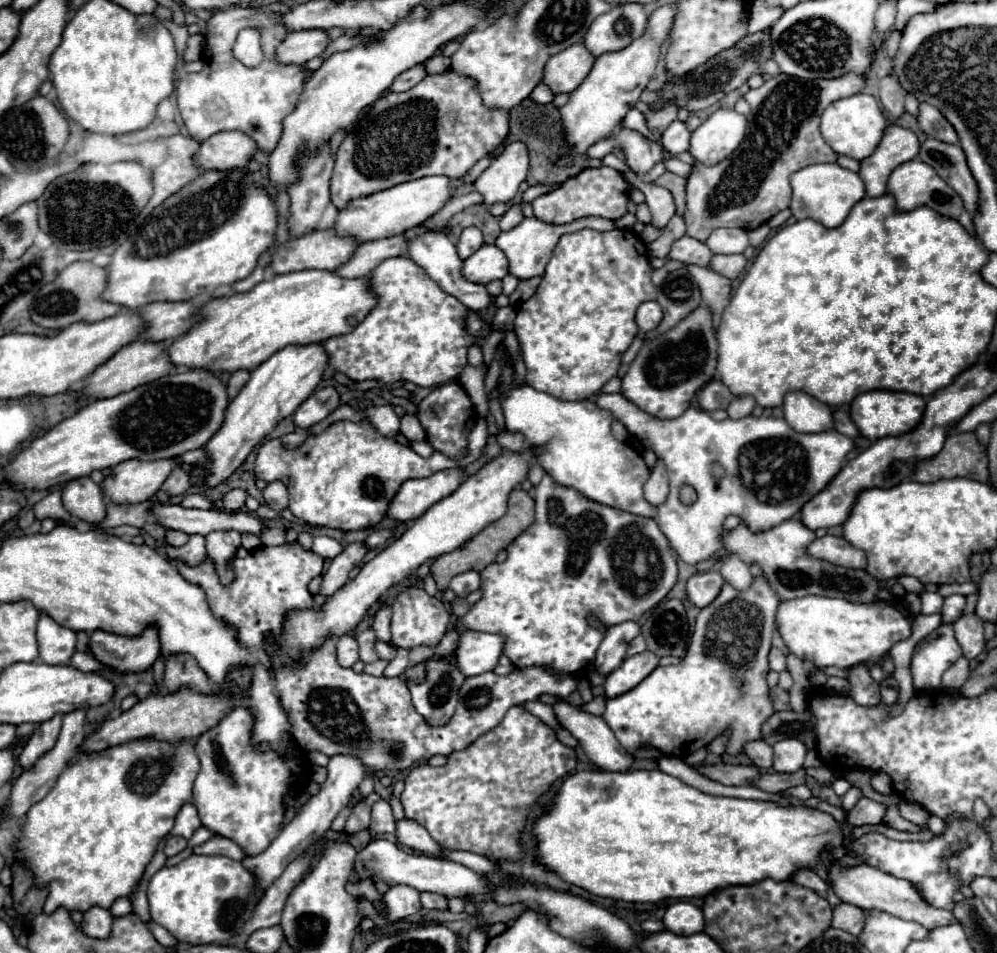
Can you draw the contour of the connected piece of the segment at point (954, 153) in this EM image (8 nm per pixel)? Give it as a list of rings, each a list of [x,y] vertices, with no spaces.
[[[926,139],[920,145],[918,155],[926,165],[930,165],[964,201],[964,207],[970,215],[976,215],[980,209],[980,191],[978,183],[966,163],[966,155],[960,145],[948,145],[938,139]]]

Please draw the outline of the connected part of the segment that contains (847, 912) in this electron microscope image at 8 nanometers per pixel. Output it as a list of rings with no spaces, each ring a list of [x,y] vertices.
[[[840,903],[834,909],[832,927],[848,931],[848,933],[858,937],[862,933],[862,929],[864,929],[864,921],[866,921],[866,913],[860,907],[854,907],[854,905],[848,905],[848,903]]]

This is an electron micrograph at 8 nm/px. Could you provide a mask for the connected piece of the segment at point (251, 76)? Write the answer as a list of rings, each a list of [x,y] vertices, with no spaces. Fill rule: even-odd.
[[[230,7],[212,15],[208,21],[206,47],[202,55],[204,67],[198,73],[188,73],[176,87],[178,107],[192,139],[204,141],[218,131],[244,131],[258,143],[260,151],[274,151],[282,133],[282,117],[294,111],[306,79],[306,67],[280,65],[274,61],[274,49],[284,37],[286,29],[278,25],[276,13],[260,13],[254,7]],[[250,25],[262,29],[260,43],[264,61],[254,69],[242,65],[232,53],[240,29]]]

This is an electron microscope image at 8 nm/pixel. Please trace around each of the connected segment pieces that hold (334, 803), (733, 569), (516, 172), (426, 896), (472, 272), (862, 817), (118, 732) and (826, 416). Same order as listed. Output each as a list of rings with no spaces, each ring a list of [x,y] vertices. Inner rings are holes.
[[[334,755],[334,757],[330,757],[330,763],[328,763],[328,779],[322,785],[320,793],[314,795],[312,799],[308,799],[304,803],[302,811],[296,817],[292,817],[292,821],[280,831],[280,835],[272,841],[272,845],[264,853],[254,855],[254,857],[246,857],[242,861],[248,869],[254,869],[258,881],[262,885],[262,889],[270,887],[282,875],[282,871],[286,869],[286,865],[298,853],[302,853],[302,849],[306,845],[310,845],[310,841],[314,841],[314,837],[318,837],[318,833],[324,833],[332,825],[332,821],[340,813],[340,809],[348,803],[348,799],[358,789],[358,785],[362,783],[362,779],[364,779],[364,765],[358,759],[346,757],[346,755]]]
[[[730,555],[726,559],[726,563],[722,563],[722,577],[724,577],[726,583],[730,583],[732,587],[736,587],[740,591],[750,589],[752,581],[754,581],[748,565],[742,563],[736,555]]]
[[[510,145],[502,157],[496,157],[492,165],[474,181],[474,189],[484,197],[484,205],[508,203],[528,173],[526,145]]]
[[[424,892],[420,895],[422,899],[422,907],[424,909],[446,909],[448,903],[446,903],[446,897],[444,895],[438,895],[438,893]]]
[[[482,245],[472,257],[464,261],[462,275],[468,281],[488,285],[490,281],[504,279],[508,273],[508,259],[496,245]]]
[[[862,797],[848,813],[848,821],[852,827],[876,825],[876,823],[882,823],[882,817],[884,817],[884,807],[868,797]]]
[[[180,689],[178,693],[166,693],[166,695],[150,695],[146,699],[140,699],[132,709],[124,711],[118,717],[106,719],[100,729],[92,735],[88,735],[80,747],[82,753],[100,753],[108,747],[130,743],[136,739],[156,739],[156,741],[168,741],[178,743],[184,739],[192,739],[202,735],[204,731],[218,725],[218,721],[230,711],[232,707],[226,703],[226,695],[200,695],[190,689]]]
[[[802,391],[788,393],[782,411],[786,423],[798,433],[822,433],[834,429],[832,409]]]

